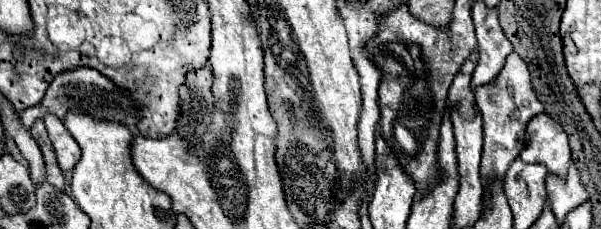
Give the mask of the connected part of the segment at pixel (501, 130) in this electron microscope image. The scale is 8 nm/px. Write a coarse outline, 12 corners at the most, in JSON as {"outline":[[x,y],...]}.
{"outline":[[516,53],[474,97],[484,121],[480,177],[504,181],[544,107]]}

